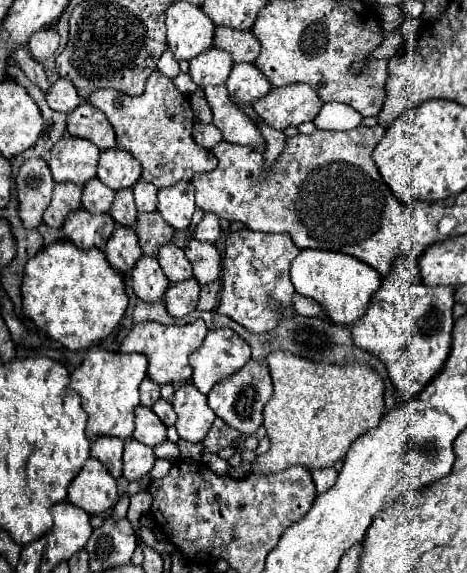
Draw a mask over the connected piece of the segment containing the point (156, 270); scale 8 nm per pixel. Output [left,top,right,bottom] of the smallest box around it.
[133,255,169,303]

